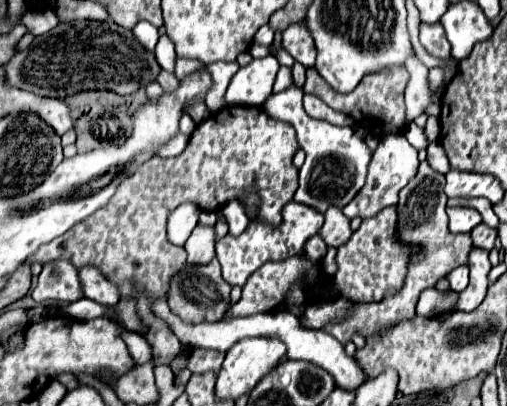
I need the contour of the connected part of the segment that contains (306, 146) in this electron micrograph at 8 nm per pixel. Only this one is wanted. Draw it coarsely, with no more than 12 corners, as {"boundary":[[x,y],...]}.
{"boundary":[[303,89],[263,109],[306,151],[294,201],[324,213],[362,189],[372,153],[350,127],[306,115]]}

